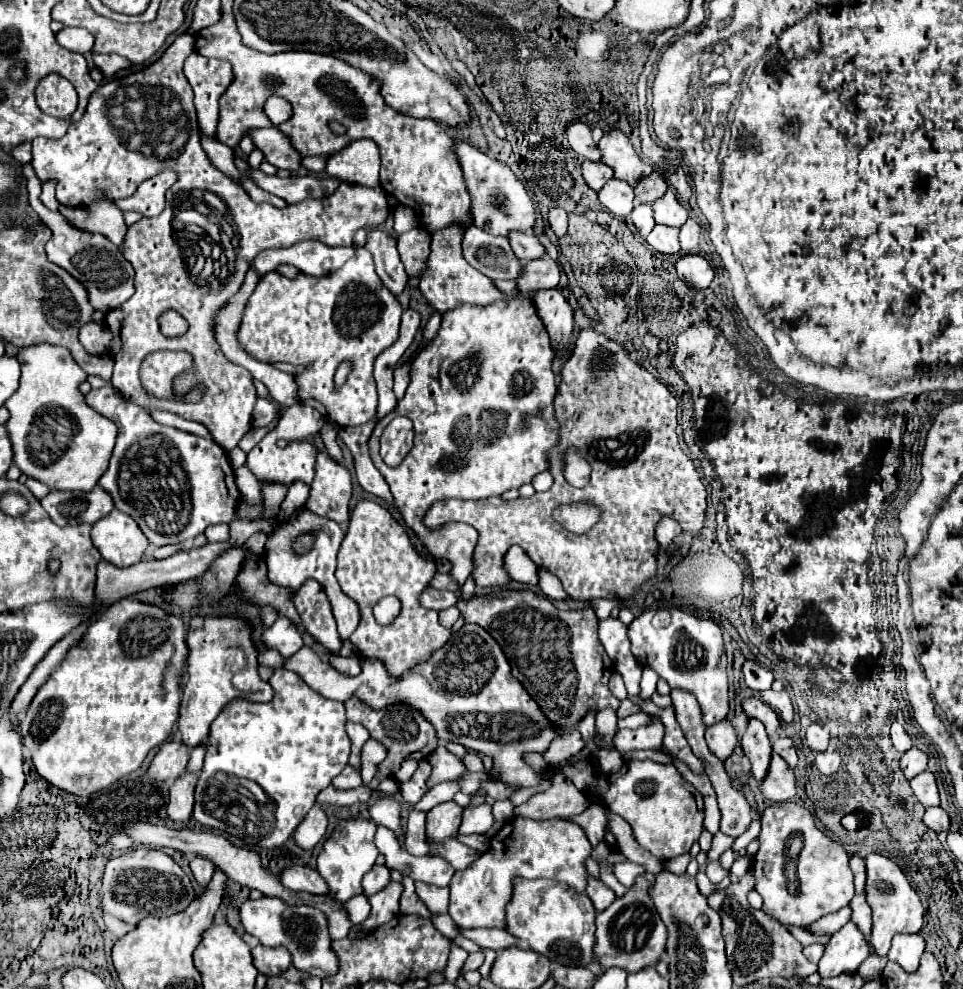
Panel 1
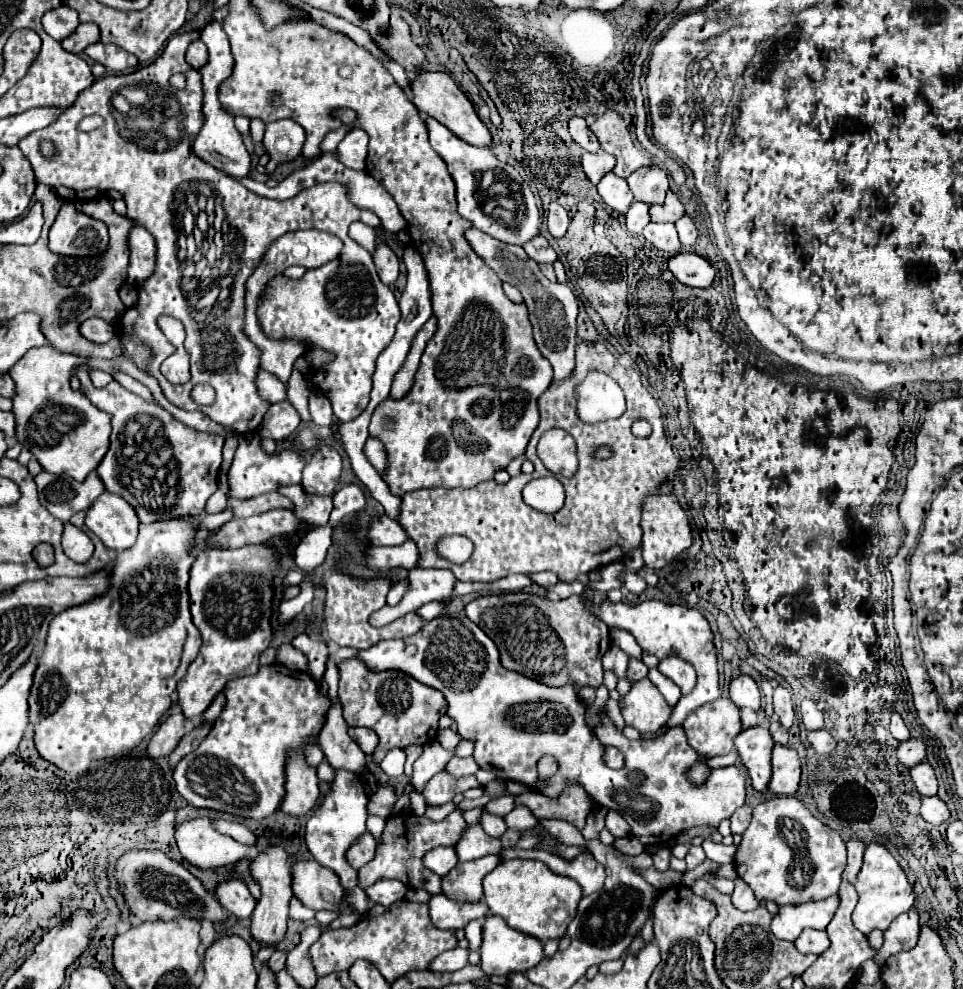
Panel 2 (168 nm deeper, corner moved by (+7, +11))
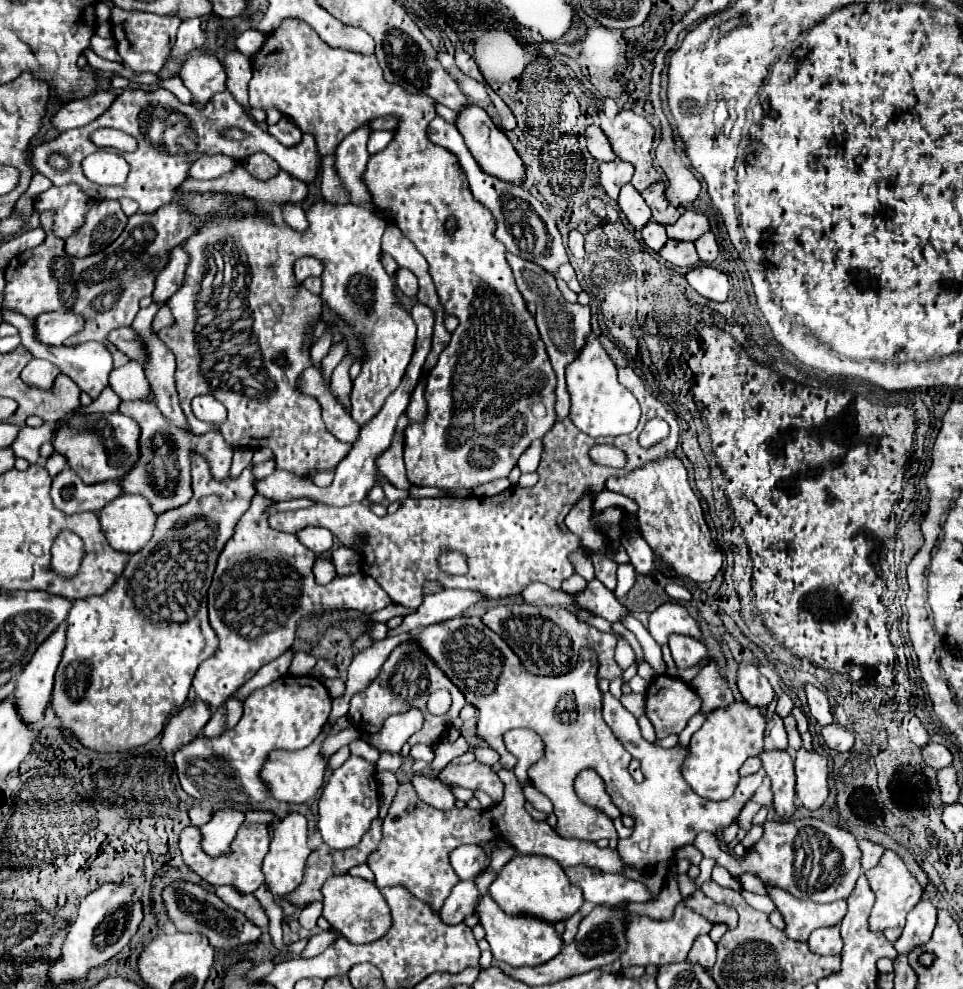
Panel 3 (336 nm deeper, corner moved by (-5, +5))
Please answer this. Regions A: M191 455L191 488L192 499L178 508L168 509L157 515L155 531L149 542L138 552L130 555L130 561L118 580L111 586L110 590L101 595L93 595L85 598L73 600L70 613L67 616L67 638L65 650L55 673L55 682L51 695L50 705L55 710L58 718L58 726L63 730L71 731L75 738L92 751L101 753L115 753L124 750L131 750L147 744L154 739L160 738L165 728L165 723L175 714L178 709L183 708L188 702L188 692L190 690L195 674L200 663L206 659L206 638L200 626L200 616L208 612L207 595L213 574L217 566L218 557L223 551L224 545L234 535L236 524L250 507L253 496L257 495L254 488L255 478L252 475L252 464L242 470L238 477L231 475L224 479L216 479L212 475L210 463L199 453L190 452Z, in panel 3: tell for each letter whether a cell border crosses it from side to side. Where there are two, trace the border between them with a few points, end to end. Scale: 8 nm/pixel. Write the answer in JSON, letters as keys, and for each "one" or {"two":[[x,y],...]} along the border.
{"A":"one"}

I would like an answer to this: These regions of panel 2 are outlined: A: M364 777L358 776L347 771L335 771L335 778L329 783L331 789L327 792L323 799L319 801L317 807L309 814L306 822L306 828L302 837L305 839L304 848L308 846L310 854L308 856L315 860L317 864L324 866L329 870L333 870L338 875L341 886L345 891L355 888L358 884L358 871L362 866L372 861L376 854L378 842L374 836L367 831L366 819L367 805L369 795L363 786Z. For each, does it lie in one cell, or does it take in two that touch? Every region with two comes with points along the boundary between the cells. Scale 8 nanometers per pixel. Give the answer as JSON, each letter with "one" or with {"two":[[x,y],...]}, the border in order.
{"A":{"two":[[366,830],[346,852],[347,861],[357,871]]}}

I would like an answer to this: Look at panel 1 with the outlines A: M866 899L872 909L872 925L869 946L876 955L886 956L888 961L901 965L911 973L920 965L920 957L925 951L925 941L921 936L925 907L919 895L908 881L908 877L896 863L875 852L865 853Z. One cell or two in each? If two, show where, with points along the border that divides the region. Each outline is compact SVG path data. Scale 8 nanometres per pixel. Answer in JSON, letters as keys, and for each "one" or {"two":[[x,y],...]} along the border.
{"A":{"two":[[918,933],[898,933],[891,940],[886,956]]}}

